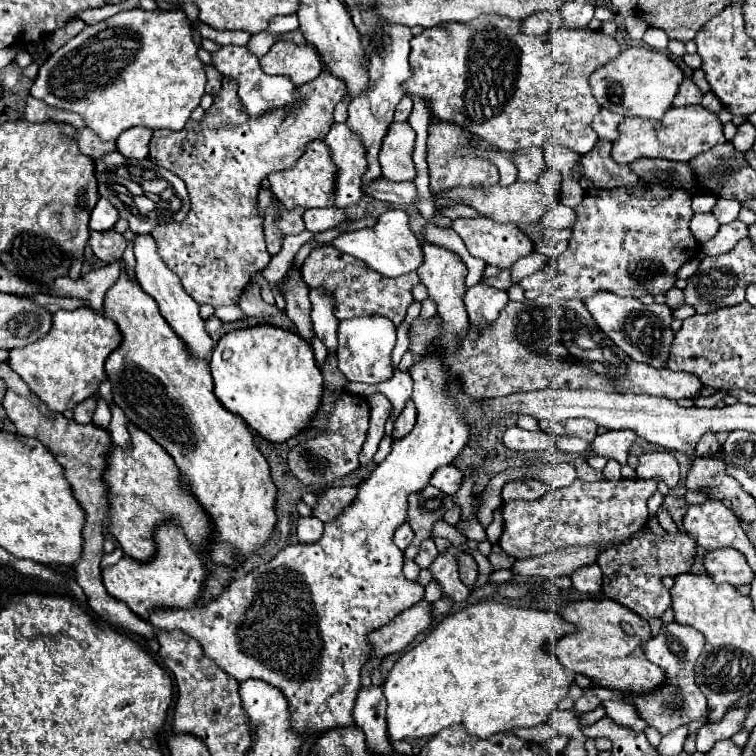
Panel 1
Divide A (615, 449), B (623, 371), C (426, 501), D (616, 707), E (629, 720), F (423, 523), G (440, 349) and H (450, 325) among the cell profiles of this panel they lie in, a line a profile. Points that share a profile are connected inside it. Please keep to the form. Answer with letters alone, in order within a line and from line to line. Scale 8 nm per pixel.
A
B
C F
D E
G H

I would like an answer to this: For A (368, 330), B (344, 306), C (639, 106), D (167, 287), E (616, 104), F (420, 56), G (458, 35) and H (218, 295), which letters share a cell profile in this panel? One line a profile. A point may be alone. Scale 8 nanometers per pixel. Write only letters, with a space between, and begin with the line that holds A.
A
B
C E
D
F G
H

